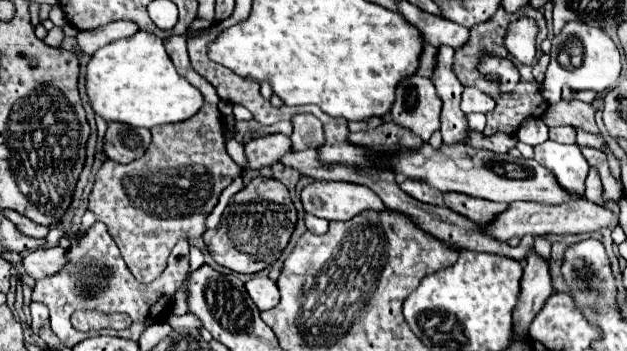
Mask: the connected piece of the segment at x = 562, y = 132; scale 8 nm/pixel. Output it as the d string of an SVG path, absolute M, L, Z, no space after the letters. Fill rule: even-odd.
M551 127L549 139L557 143L575 143L575 129L573 127Z

